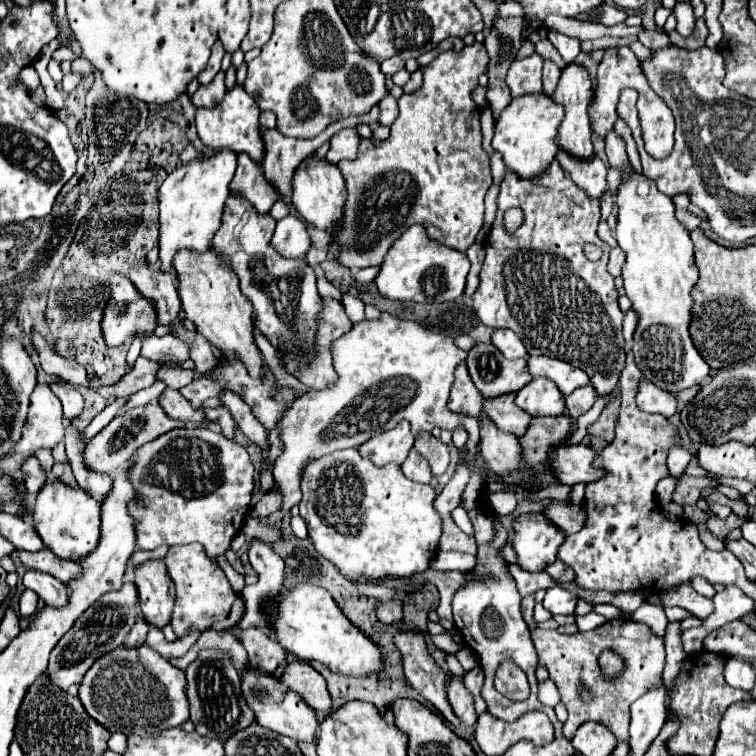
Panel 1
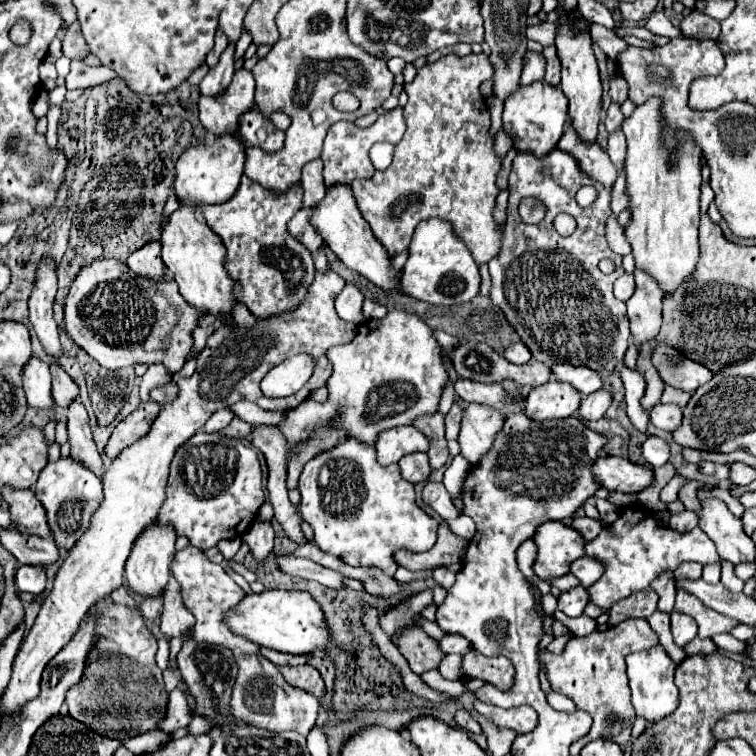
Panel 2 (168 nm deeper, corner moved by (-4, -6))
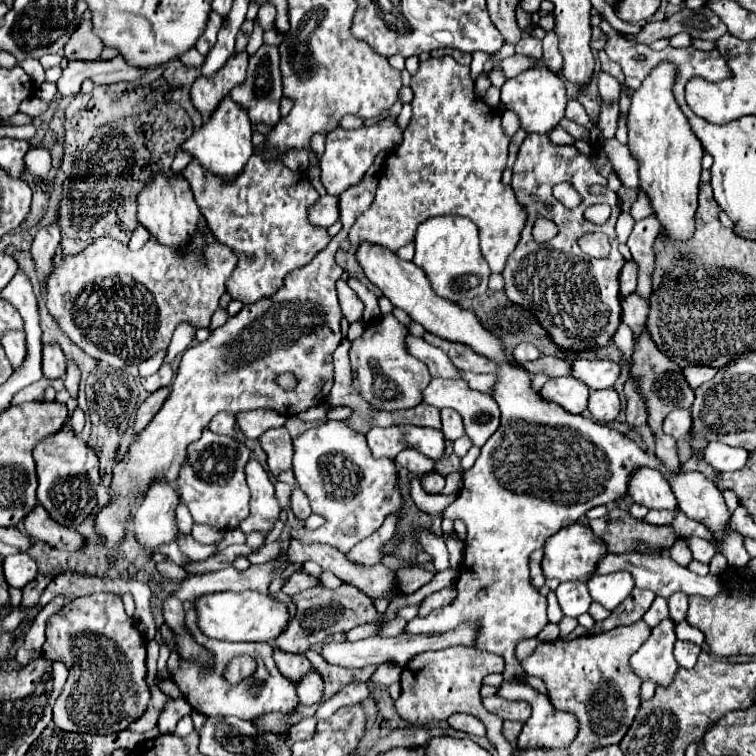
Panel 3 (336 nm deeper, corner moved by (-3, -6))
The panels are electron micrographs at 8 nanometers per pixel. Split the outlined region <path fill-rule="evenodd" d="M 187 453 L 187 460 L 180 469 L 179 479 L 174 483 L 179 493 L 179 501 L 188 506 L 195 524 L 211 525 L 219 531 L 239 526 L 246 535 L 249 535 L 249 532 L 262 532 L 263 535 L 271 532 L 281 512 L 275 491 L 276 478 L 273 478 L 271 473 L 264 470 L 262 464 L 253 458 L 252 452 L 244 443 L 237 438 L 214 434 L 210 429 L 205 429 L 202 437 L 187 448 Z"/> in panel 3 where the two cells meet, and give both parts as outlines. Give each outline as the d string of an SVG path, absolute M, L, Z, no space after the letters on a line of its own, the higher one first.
M203 430L202 437L187 448L187 460L174 481L179 501L185 503L195 524L211 525L219 531L236 528L250 515L251 493L247 486L245 466L252 452L247 446L229 436Z
M251 458L245 466L245 474L247 479L247 486L250 489L251 499L250 499L250 515L246 519L242 520L239 524L241 531L249 535L249 532L262 532L263 535L270 533L272 528L274 528L274 523L277 522L278 516L281 512L280 503L277 500L277 494L275 491L275 481L276 478L271 476L262 467L262 464L256 460L256 458Z

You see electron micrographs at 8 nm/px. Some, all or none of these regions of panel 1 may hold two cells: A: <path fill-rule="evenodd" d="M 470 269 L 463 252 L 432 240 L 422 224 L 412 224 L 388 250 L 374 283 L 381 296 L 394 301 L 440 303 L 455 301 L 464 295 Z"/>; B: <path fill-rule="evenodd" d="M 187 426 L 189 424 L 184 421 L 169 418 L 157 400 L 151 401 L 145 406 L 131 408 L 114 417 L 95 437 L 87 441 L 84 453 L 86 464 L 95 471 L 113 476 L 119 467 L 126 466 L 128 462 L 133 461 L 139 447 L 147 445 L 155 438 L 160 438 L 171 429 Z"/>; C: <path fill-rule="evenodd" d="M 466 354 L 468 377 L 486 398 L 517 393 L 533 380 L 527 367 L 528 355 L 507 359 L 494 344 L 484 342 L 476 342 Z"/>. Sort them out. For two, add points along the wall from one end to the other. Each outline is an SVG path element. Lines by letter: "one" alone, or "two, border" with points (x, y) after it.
A: one
B: one
C: one

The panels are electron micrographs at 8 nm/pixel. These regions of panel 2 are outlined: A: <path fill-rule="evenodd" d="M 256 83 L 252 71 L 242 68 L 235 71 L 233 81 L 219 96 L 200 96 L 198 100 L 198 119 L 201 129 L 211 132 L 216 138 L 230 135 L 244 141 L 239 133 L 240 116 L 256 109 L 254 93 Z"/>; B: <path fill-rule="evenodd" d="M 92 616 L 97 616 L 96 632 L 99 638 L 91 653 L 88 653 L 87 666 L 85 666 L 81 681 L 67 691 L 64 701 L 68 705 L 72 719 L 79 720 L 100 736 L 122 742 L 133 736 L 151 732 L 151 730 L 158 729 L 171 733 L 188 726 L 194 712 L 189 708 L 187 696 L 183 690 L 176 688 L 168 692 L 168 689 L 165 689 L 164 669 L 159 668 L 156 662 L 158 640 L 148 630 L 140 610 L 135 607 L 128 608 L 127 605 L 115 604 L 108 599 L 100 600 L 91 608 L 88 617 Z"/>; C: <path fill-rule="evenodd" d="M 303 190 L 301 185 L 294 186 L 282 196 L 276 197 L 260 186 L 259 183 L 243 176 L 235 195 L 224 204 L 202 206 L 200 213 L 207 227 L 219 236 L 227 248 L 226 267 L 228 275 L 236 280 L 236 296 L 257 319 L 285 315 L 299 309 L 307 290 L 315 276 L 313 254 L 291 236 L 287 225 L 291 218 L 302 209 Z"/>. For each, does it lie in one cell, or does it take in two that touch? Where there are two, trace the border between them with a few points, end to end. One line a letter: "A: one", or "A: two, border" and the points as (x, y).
A: one
B: two, border (170, 692), (168, 694), (165, 716), (156, 726), (157, 728)
C: one

